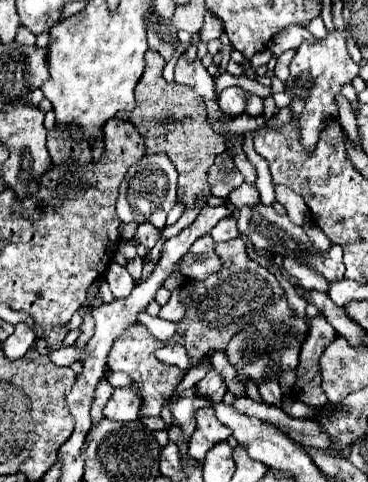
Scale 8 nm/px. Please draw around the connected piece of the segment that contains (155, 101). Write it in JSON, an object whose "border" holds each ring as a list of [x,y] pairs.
{"border":[[[149,50],[145,54],[145,72],[135,86],[137,106],[131,112],[119,112],[117,116],[129,120],[135,130],[145,140],[145,154],[163,152],[175,164],[179,172],[179,202],[183,202],[185,210],[195,206],[197,198],[207,200],[211,196],[211,188],[207,182],[207,172],[217,154],[225,152],[225,138],[211,128],[211,120],[207,120],[207,106],[195,96],[193,88],[187,88],[177,82],[163,80],[163,63],[165,61],[157,52]]]}

